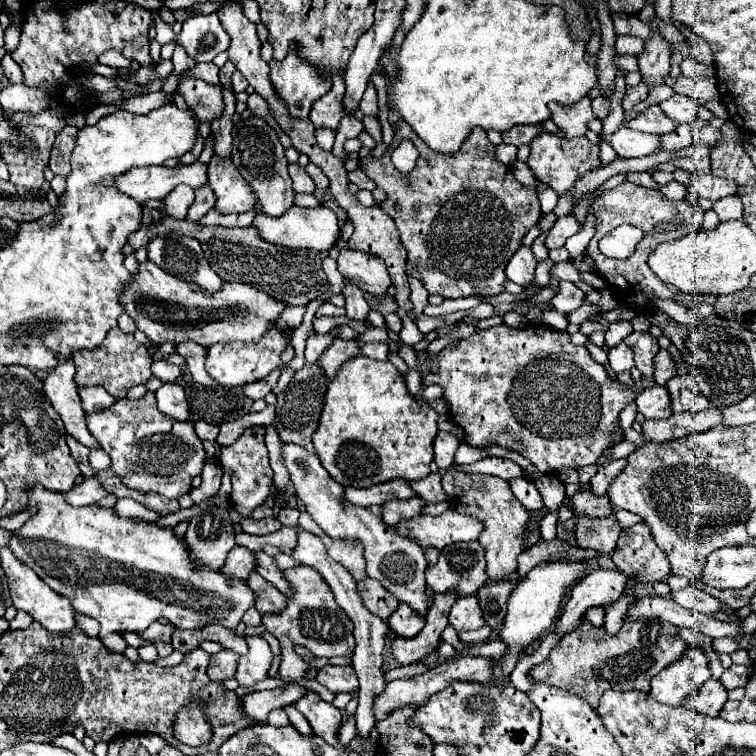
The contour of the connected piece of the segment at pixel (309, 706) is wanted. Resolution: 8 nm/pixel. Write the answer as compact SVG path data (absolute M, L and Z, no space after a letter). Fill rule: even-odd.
M307 691L299 701L295 701L293 707L307 717L315 735L325 739L329 745L335 745L337 749L345 749L337 741L337 729L341 725L341 713L337 707L323 701L315 691Z

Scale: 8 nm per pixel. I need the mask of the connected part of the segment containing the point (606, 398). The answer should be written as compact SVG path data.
M499 325L477 331L455 349L443 349L435 359L439 367L435 373L429 369L423 351L417 353L417 357L425 385L437 383L445 389L443 399L451 405L451 419L465 431L473 447L485 449L487 443L495 441L531 461L545 475L555 473L559 467L579 469L597 463L609 447L613 431L617 433L619 411L639 393L613 381L607 371L591 359L587 347L571 343L569 333L559 333L547 325L527 325L521 329Z

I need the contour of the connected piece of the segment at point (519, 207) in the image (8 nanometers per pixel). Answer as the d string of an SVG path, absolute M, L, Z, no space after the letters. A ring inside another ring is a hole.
M401 121L395 129L393 145L387 147L383 157L363 157L361 163L377 187L389 195L381 209L395 221L401 243L409 253L409 263L415 267L411 273L423 283L429 295L459 299L505 291L505 265L543 213L537 193L521 185L509 167L497 161L495 147L483 129L473 129L457 153L441 155L427 149L415 137L415 131ZM401 141L411 141L419 149L415 173L401 173L391 163L391 151Z

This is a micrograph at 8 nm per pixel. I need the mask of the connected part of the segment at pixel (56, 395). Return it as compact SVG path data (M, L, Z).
M59 361L59 365L43 381L43 391L49 397L53 409L59 413L67 433L81 445L99 449L99 441L89 433L85 425L87 411L81 405L73 361Z

